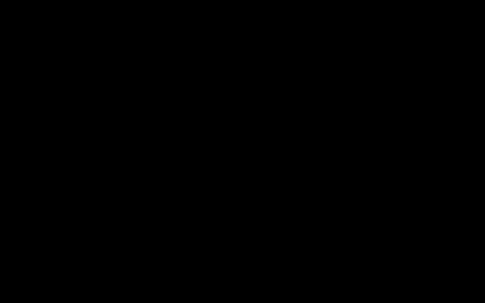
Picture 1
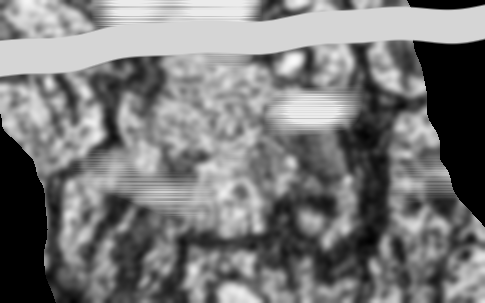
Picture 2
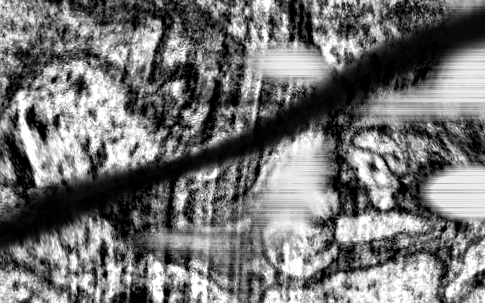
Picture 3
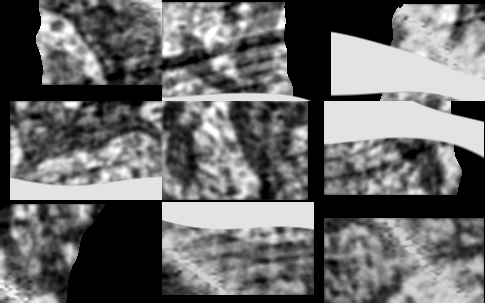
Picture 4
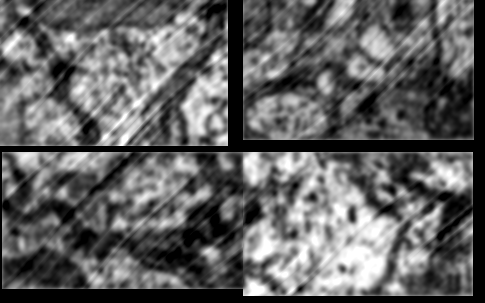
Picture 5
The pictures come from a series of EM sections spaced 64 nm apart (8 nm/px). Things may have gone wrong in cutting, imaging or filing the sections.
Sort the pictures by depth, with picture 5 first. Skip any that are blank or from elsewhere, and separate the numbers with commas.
5, 4, 3, 2

